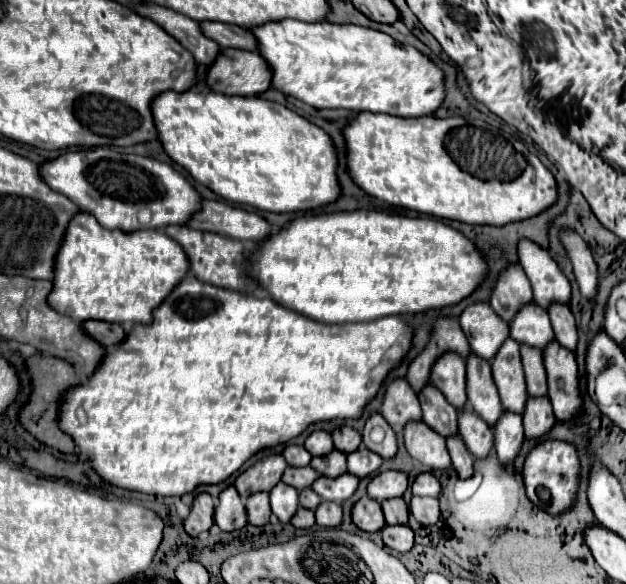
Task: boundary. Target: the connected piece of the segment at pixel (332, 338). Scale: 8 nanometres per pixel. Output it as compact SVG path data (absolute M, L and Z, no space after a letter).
M186 276L168 296L166 302L162 302L154 310L154 322L150 326L138 326L134 324L128 330L128 338L122 342L122 348L116 352L108 352L102 360L100 368L90 376L88 384L82 384L74 390L70 390L62 398L62 416L60 424L64 432L70 432L74 436L78 452L88 454L92 460L92 468L110 484L120 486L124 490L138 490L146 494L160 494L160 496L184 496L196 490L200 484L220 484L228 480L234 472L242 468L244 462L248 462L254 454L258 454L264 448L272 448L276 444L286 444L292 438L306 432L316 422L328 422L328 420L356 420L362 416L368 402L374 400L378 394L382 382L390 374L390 370L400 366L398 362L384 360L384 354L394 346L402 346L404 354L408 354L414 338L414 328L400 320L398 316L386 316L382 320L374 320L370 324L322 324L316 320L308 320L306 316L292 312L288 308L282 308L276 304L270 296L248 296L234 290L218 288L212 284L202 284L194 280L192 276Z

